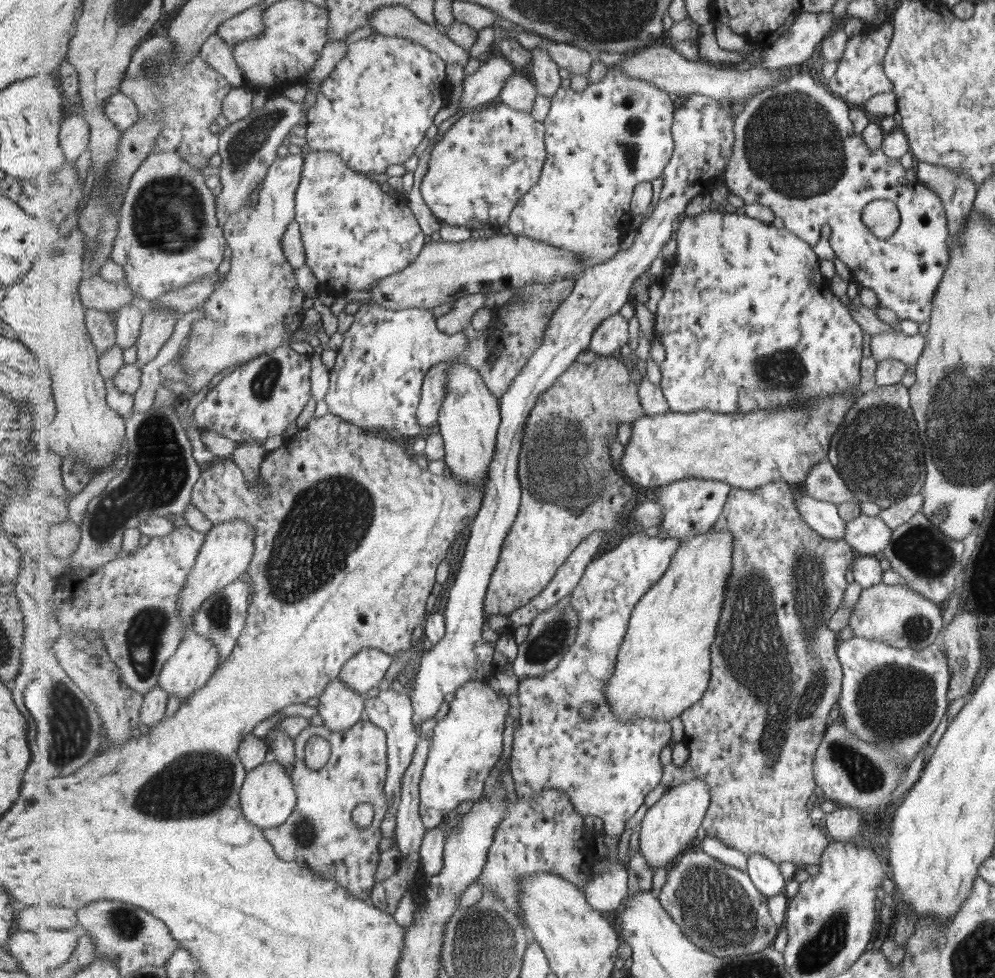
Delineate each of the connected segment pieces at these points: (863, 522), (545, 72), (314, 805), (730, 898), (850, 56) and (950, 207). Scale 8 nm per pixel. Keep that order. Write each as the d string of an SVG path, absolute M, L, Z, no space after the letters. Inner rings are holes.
M861 514L848 522L844 539L862 555L880 556L892 530L879 518Z
M535 48L532 53L534 59L531 68L536 88L542 95L553 98L561 86L560 66L546 50Z
M368 720L360 721L355 727L345 730L345 732L329 732L325 726L310 726L306 730L303 730L300 734L300 737L296 739L296 762L294 763L294 769L291 775L293 780L293 784L295 784L295 790L297 792L298 803L295 809L295 812L288 818L287 822L281 824L281 826L276 826L274 829L265 829L264 835L269 839L269 842L272 842L272 846L274 850L277 852L277 855L280 856L281 859L285 861L289 861L291 863L302 864L303 866L308 866L309 868L320 872L321 876L324 876L327 879L336 880L341 886L344 886L348 890L351 890L358 898L361 898L365 901L369 901L371 897L371 889L375 886L375 872L377 872L377 868L379 868L379 844L381 844L381 838L384 837L382 831L382 824L385 820L386 814L388 814L389 800L385 793L386 781L388 778L388 744L387 744L387 733L383 728L379 728L379 726L375 726ZM315 736L321 736L321 738L325 738L325 740L329 740L329 744L331 744L331 757L329 762L319 770L313 770L306 765L306 746L309 744L309 740ZM361 803L371 803L375 807L375 812L377 812L377 816L375 816L375 822L373 822L373 826L368 826L367 828L361 828L352 817L353 810L359 806Z
M701 850L685 852L667 869L667 879L658 895L665 910L684 933L703 950L723 956L741 956L743 953L758 953L773 944L780 927L769 914L769 897L763 894L752 881L747 870L729 866Z
M885 20L881 27L868 24L858 36L848 39L835 74L828 80L828 88L843 97L850 105L866 104L876 94L892 90L892 82L885 74L883 60L892 38L892 23Z
M914 162L913 164L916 180L921 182L923 186L927 185L929 190L935 190L944 203L945 214L948 215L949 238L955 240L957 235L963 232L963 227L972 209L972 202L976 195L976 184L963 173L957 171L949 171L948 168L932 165L926 162Z

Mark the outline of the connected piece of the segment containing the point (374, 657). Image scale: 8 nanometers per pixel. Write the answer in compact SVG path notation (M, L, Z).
M377 648L362 649L344 666L339 678L362 695L377 688L395 658Z

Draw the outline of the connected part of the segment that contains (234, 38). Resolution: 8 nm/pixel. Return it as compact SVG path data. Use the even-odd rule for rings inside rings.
M257 4L220 24L217 34L230 45L257 39L267 32L264 23L265 9Z

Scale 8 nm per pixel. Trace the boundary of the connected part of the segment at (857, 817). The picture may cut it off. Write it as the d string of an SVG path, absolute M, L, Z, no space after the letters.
M842 805L830 812L825 818L825 828L829 829L832 840L852 841L861 834L863 814L855 812L856 808Z

